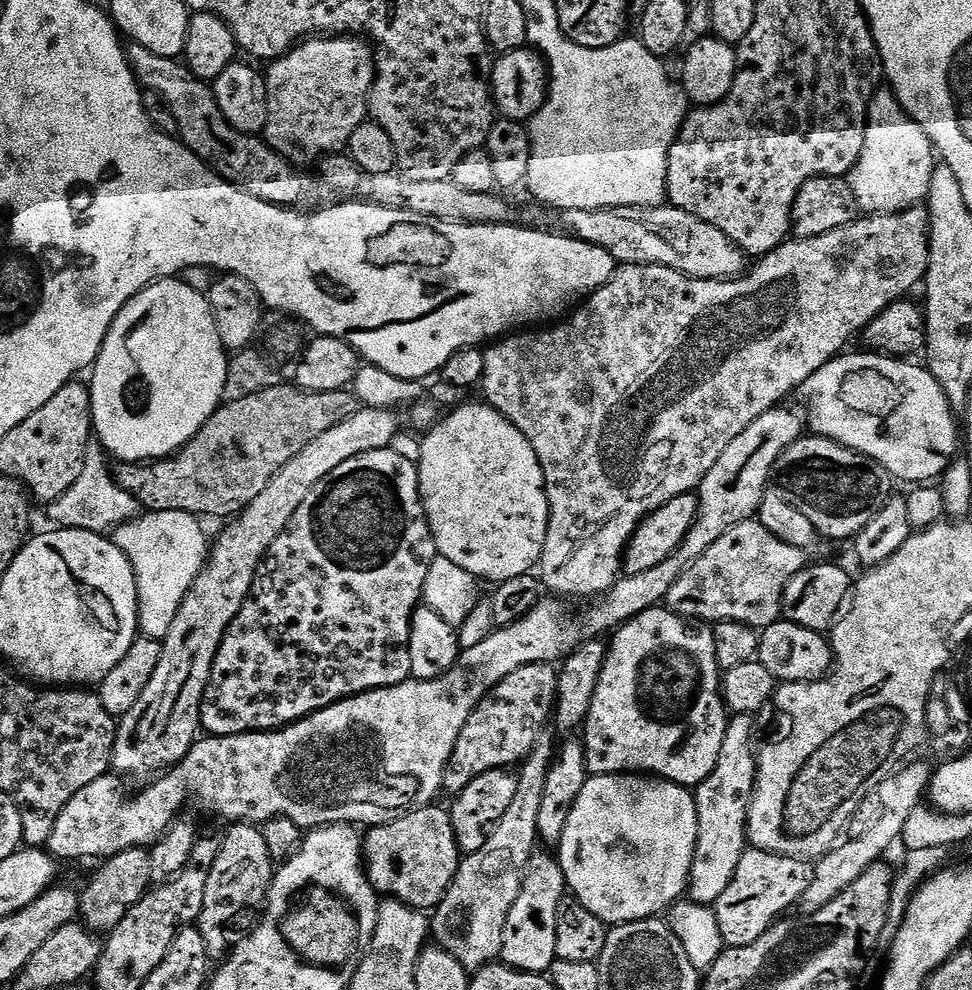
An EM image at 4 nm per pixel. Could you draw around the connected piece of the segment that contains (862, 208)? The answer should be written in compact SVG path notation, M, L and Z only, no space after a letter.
M877 91L868 107L868 125L860 160L846 177L850 190L854 190L857 209L864 214L887 214L923 205L937 163L938 156L930 138L922 126L908 117L896 100L896 93Z

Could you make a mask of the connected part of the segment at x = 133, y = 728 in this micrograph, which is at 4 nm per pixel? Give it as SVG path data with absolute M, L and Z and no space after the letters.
M364 406L346 421L339 423L331 430L326 430L321 437L310 442L310 445L306 446L297 458L292 459L271 480L270 486L252 504L248 504L236 519L231 521L232 526L221 534L217 544L215 541L203 571L195 580L194 586L187 592L183 605L175 616L170 634L162 642L162 658L159 659L153 677L146 684L138 702L134 704L134 709L121 717L117 725L115 750L112 752L111 762L115 773L146 784L184 760L202 730L200 726L201 703L204 701L206 686L209 684L214 658L220 649L221 640L248 600L253 582L256 580L256 572L263 564L264 557L268 555L270 546L288 528L299 506L302 506L318 482L326 479L338 466L342 466L343 462L348 462L350 458L357 457L358 454L391 447L393 440L402 430L400 420L396 415L398 414L393 409Z

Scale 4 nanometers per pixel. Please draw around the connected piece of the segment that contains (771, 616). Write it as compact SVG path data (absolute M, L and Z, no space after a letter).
M753 518L726 530L722 538L718 538L697 561L689 564L682 575L674 582L666 599L666 607L669 612L675 612L681 618L687 618L692 622L742 622L751 628L763 630L776 620L781 619L784 611L784 591L794 578L806 567L805 549L798 546L786 546L779 538L774 538L766 526L760 524L759 519Z

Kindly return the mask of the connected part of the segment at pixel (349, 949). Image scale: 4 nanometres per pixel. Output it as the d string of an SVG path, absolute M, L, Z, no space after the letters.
M317 880L302 883L288 896L284 915L277 921L276 934L294 960L318 960L324 964L322 972L328 974L356 972L365 954L362 944L368 944L360 914L353 913L344 899L335 896L335 889L328 889L328 885L323 886Z

